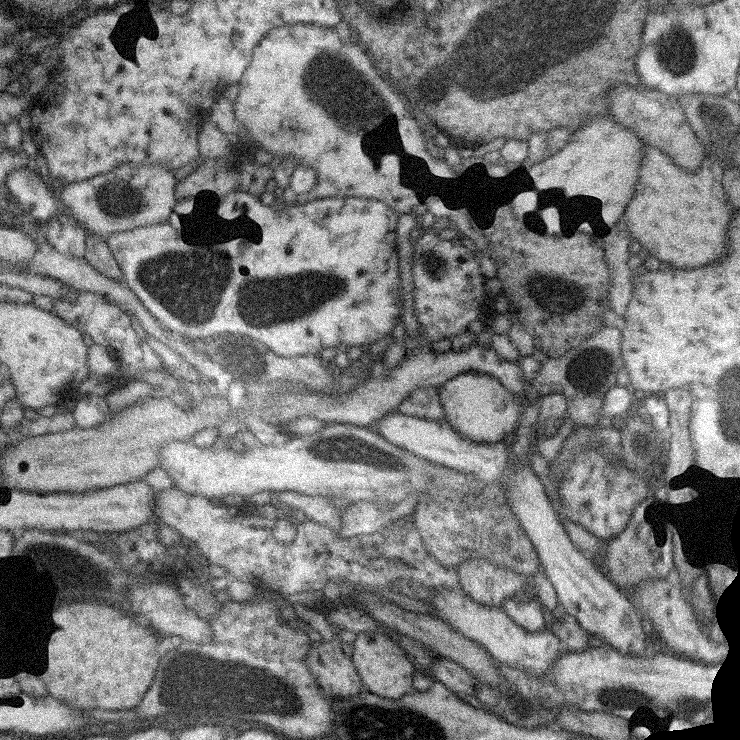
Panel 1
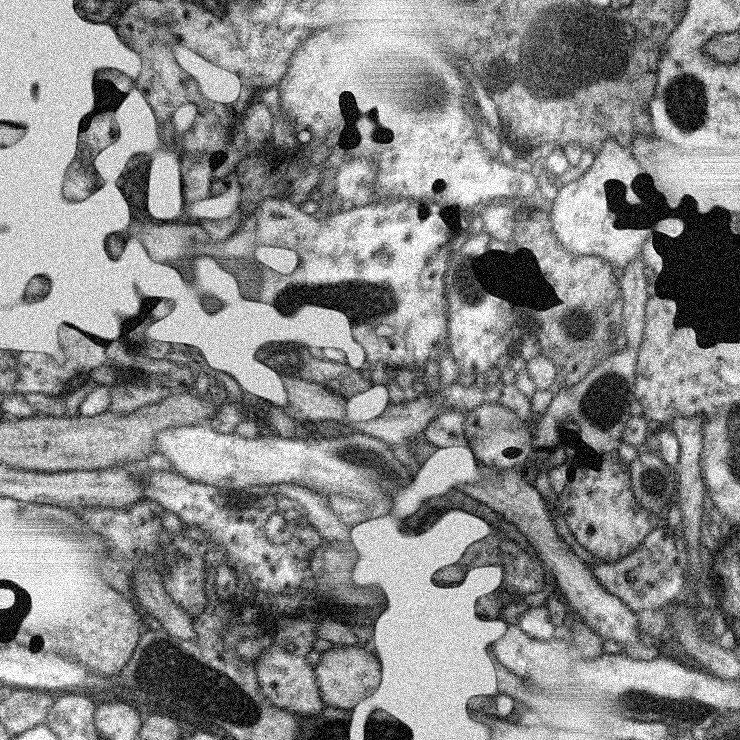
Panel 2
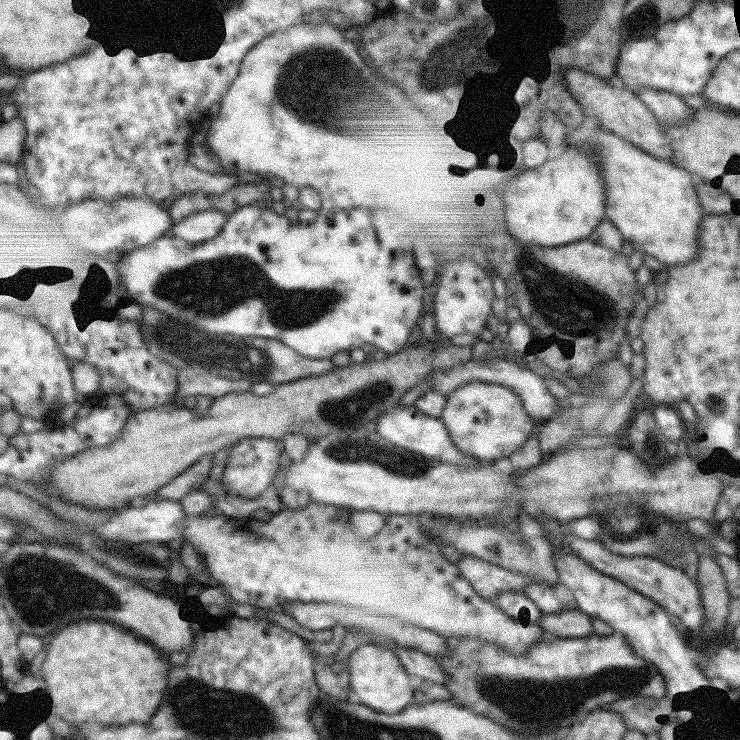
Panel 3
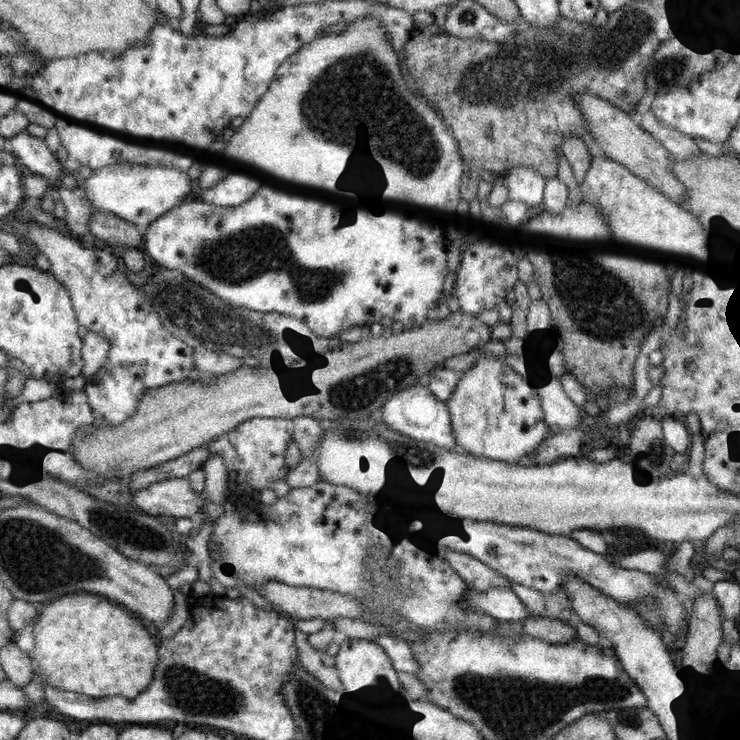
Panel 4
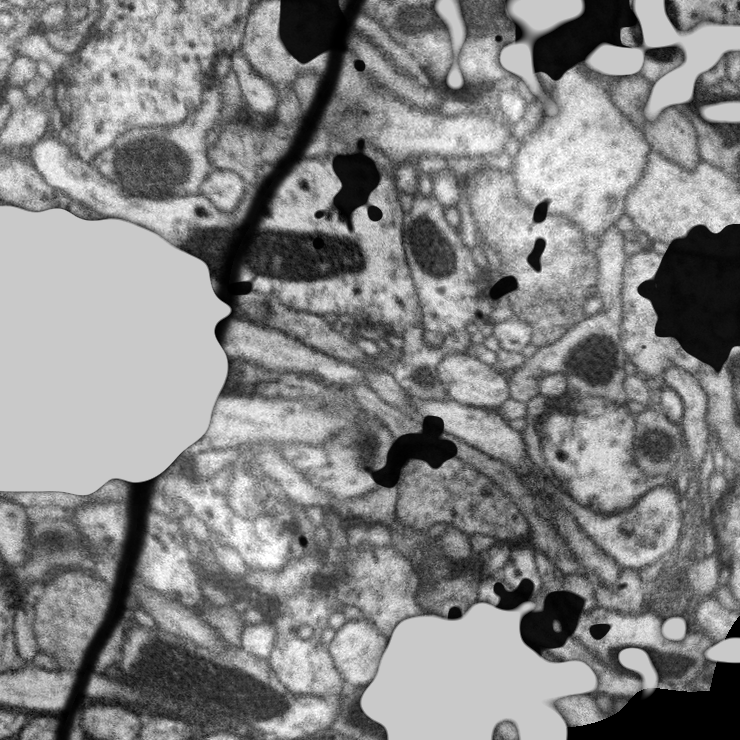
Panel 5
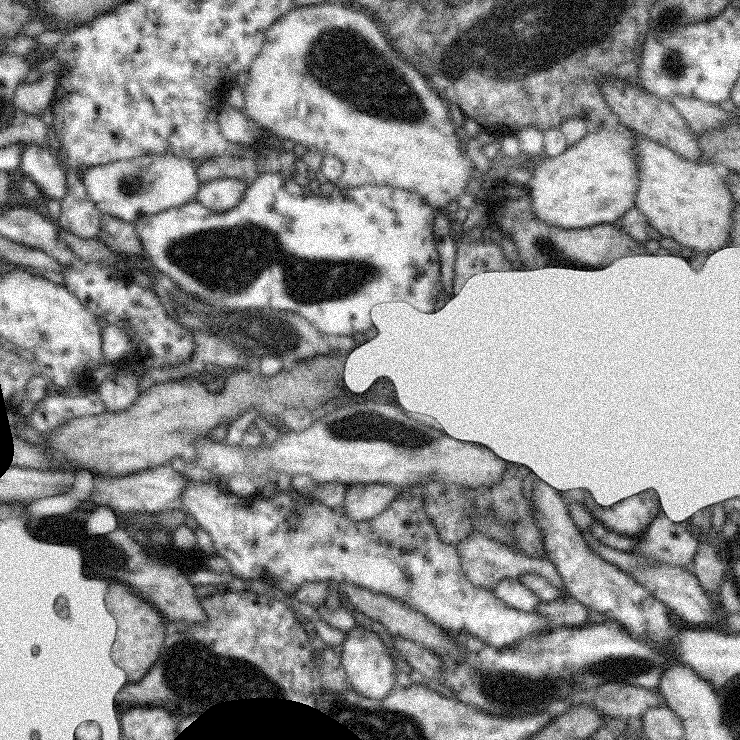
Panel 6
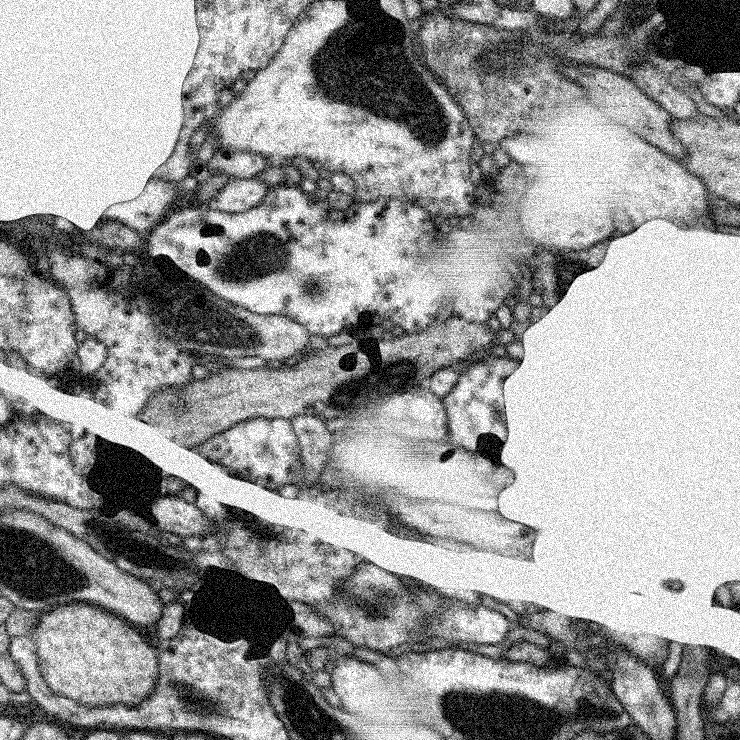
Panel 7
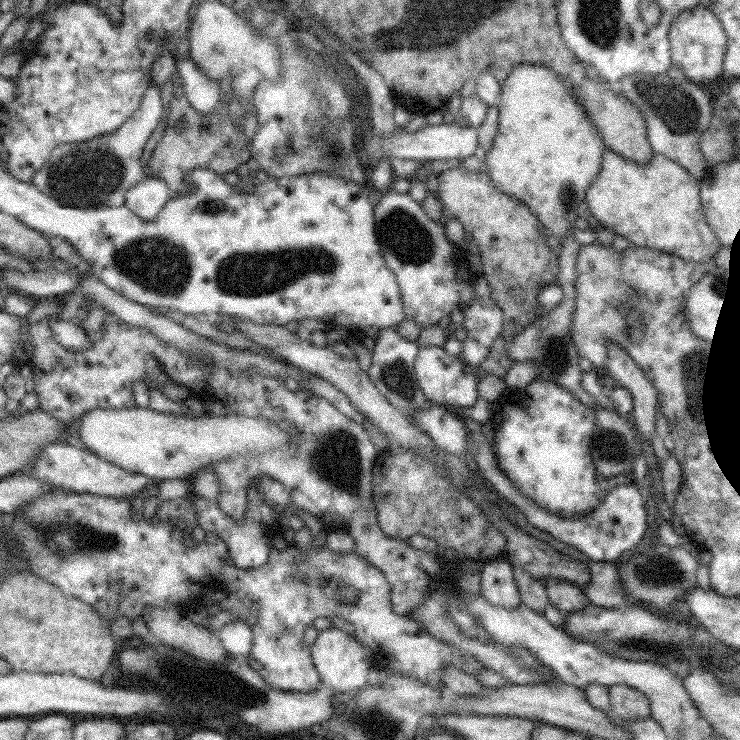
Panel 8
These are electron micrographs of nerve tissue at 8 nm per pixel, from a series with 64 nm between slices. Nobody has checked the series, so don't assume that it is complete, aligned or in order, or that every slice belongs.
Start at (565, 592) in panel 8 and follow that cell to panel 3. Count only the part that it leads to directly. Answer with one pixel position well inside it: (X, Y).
(569, 624)

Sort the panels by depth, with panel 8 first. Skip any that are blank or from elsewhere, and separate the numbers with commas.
8, 5, 2, 1, 6, 3, 4, 7

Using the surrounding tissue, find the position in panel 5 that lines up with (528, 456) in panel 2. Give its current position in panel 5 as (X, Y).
(508, 400)

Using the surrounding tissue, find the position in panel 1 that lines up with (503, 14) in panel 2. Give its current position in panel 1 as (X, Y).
(431, 29)

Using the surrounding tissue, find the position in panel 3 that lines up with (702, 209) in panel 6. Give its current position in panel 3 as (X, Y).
(679, 223)

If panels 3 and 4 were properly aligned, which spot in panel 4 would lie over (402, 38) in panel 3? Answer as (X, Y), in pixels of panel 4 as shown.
(437, 48)

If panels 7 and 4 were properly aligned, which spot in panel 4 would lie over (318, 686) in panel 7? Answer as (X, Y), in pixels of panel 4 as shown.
(322, 672)

